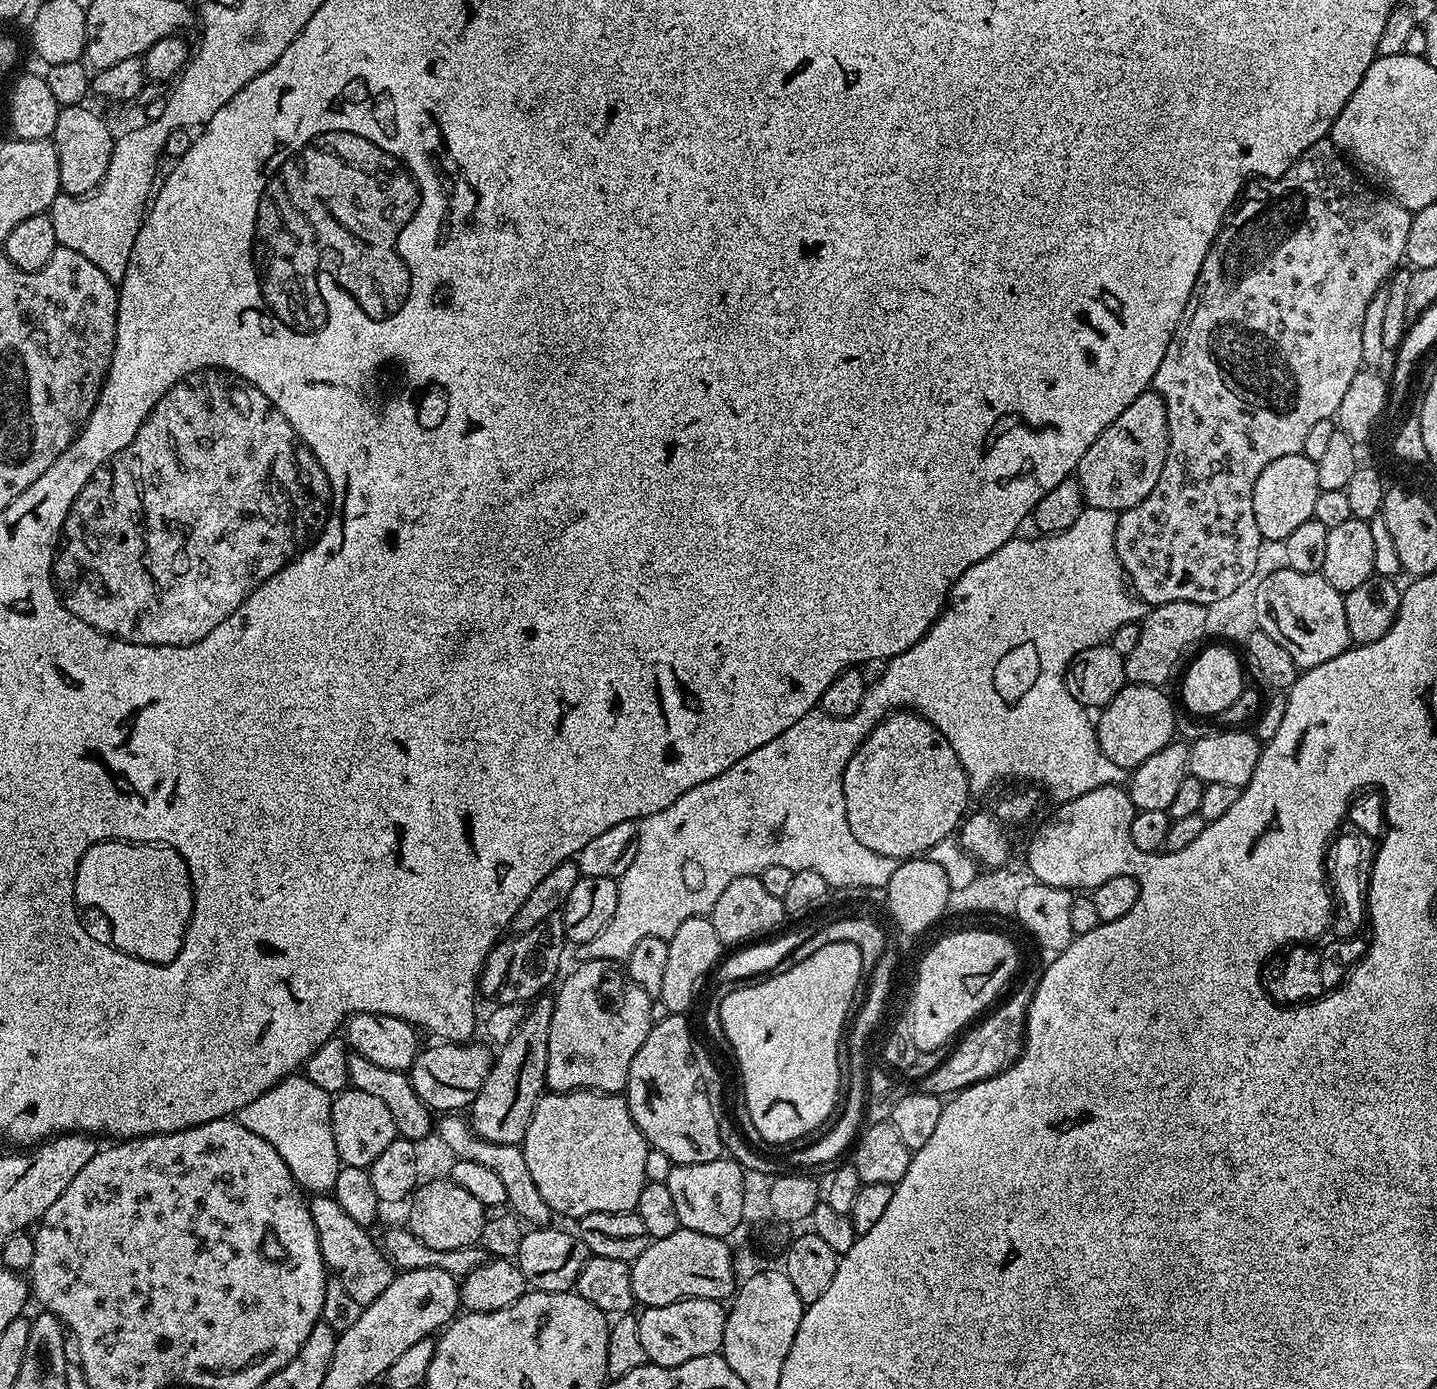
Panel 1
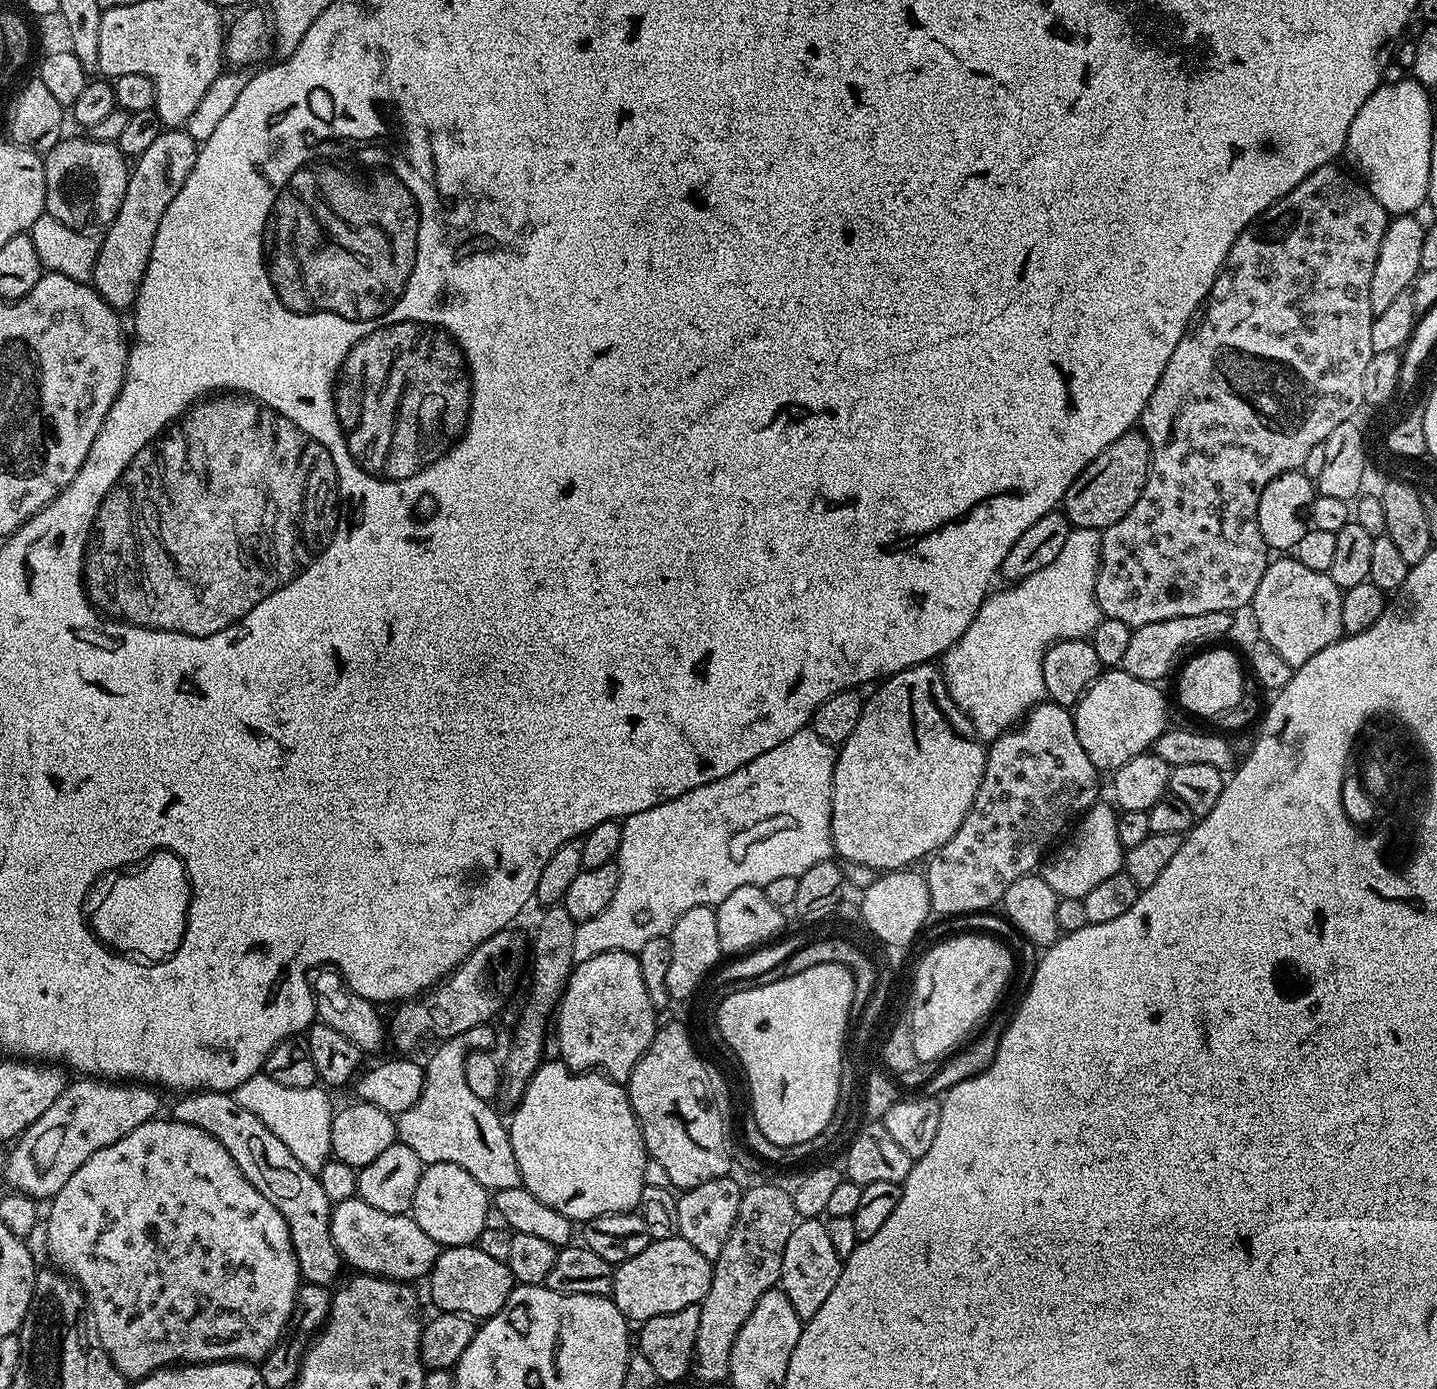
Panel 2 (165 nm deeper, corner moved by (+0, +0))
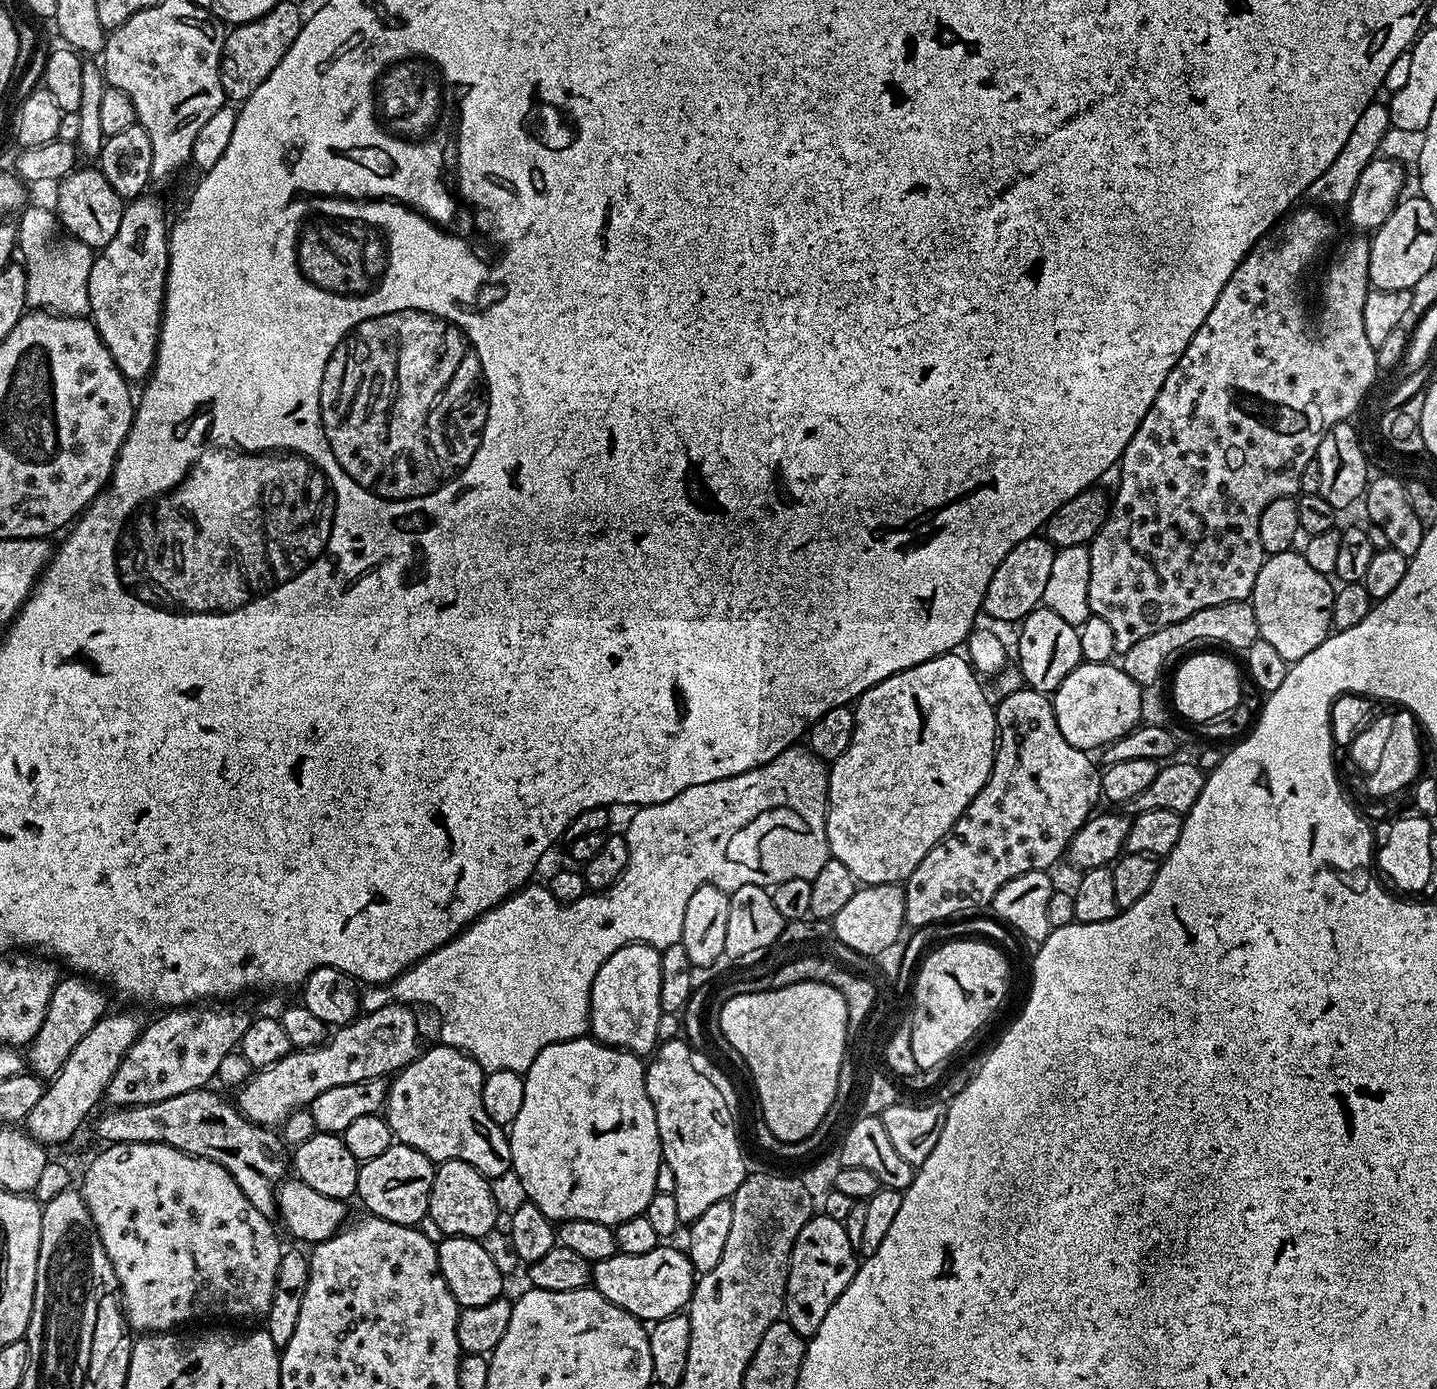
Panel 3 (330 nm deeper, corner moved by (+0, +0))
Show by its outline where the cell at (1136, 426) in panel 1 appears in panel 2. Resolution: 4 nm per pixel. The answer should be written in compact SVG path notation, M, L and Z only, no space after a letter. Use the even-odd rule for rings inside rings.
M1133 430L1122 434L1118 442L1110 442L1094 462L1074 478L1062 501L1062 511L1072 528L1103 530L1114 526L1118 518L1126 518L1130 506L1138 502L1138 494L1144 489L1150 466L1150 446L1144 433Z

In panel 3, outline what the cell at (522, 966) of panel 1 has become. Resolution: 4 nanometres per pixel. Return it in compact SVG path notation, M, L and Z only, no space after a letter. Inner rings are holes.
M389 1002L378 1010L364 1012L348 1024L339 1025L328 1039L316 1048L288 1052L286 1058L251 1073L239 1086L237 1096L234 1096L236 1107L252 1124L280 1126L293 1112L307 1109L314 1102L314 1098L318 1098L318 1094L323 1094L334 1086L350 1086L350 1082L391 1077L419 1058L422 1051L422 1044L416 1041L416 1016L412 1012L415 1011L407 1004Z

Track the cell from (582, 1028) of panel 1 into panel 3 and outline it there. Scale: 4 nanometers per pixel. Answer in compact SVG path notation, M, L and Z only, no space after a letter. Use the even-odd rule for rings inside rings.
M623 944L594 974L590 990L588 1032L593 1040L611 1048L626 1048L644 1058L657 1047L660 1016L661 949L653 944Z

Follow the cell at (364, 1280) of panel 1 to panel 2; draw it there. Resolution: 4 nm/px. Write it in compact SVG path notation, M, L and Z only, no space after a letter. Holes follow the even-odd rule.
M197 1090L181 1095L177 1100L180 1101L173 1106L171 1119L198 1126L222 1142L230 1158L238 1162L238 1170L242 1170L250 1186L254 1186L254 1190L258 1190L258 1194L262 1194L262 1198L266 1198L266 1202L270 1202L270 1206L274 1206L274 1210L286 1218L301 1277L310 1284L335 1285L342 1261L334 1246L334 1238L330 1238L330 1218L334 1205L326 1198L319 1175L298 1162L277 1135L272 1134L250 1110L238 1104L235 1095Z

